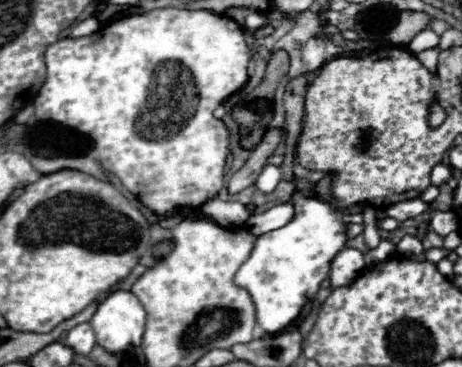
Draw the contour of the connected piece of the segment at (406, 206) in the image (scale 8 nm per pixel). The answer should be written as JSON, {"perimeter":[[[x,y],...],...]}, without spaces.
{"perimeter":[[[408,199],[408,201],[402,201],[402,203],[394,203],[390,207],[386,207],[386,215],[388,217],[394,217],[398,221],[404,221],[404,219],[410,219],[410,217],[416,217],[424,211],[428,211],[430,205],[426,205],[422,199]]]}

